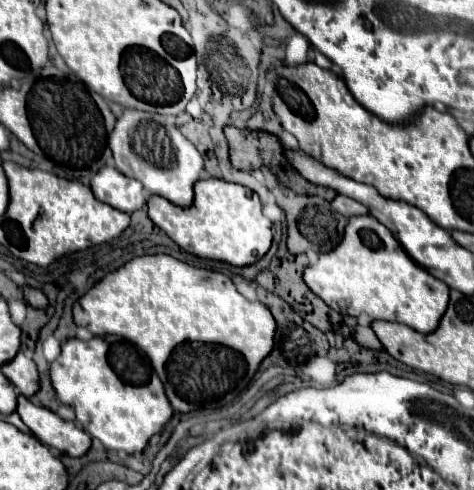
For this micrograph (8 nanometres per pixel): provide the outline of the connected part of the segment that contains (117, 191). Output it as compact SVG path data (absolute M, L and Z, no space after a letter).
M116 167L100 169L90 183L96 199L112 205L118 211L132 213L146 205L146 193L140 181L126 177Z

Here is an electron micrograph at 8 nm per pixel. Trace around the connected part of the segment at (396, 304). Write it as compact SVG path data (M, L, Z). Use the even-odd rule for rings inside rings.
M372 215L350 217L344 227L342 241L332 251L320 253L318 261L304 269L304 283L326 305L330 305L334 311L338 311L342 315L358 317L358 315L366 313L370 319L388 319L388 321L398 321L398 323L410 325L418 333L432 333L438 327L438 321L446 311L448 291L450 291L448 285L444 285L444 281L436 279L424 267L420 267L416 261L412 261L408 257L408 253L402 249L402 245L392 237L392 233L380 221L376 221Z

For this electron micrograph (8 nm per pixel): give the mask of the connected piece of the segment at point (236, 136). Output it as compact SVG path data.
M232 125L224 127L224 135L228 139L230 161L236 169L256 169L262 167L262 153L260 161L256 161L256 131L240 131Z

